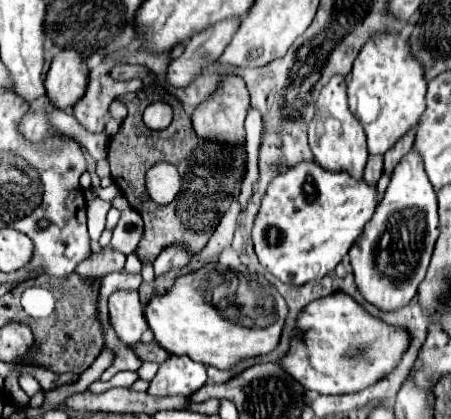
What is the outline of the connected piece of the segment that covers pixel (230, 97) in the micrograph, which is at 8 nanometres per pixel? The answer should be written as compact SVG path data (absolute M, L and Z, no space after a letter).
M226 75L220 79L218 87L194 109L192 127L200 137L218 139L218 141L230 143L230 145L244 145L244 137L246 137L244 119L246 119L248 107L250 107L250 97L248 97L244 79L238 75Z

